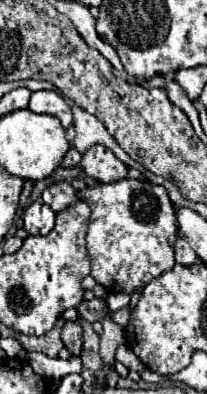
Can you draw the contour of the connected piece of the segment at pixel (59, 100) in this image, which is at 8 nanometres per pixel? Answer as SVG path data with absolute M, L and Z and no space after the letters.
M35 91L35 93L31 93L27 109L33 113L57 117L63 127L69 127L73 123L71 107L67 105L67 101L57 91Z

